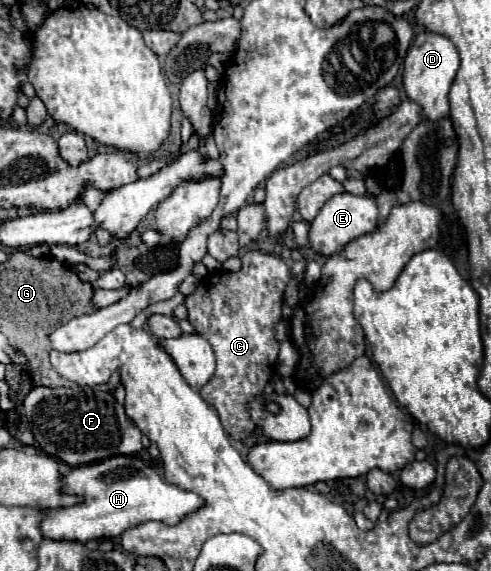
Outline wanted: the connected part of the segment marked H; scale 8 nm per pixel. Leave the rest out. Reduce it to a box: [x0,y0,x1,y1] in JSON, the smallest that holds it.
[40,455,204,543]

